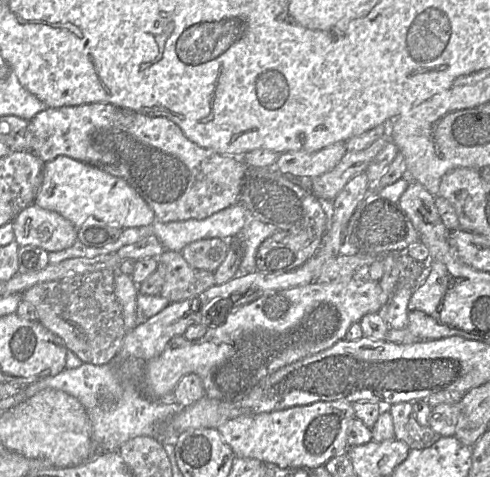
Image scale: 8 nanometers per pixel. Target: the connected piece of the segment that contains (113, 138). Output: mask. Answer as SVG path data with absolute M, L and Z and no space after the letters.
M92 103L47 108L28 123L30 152L41 161L46 163L58 156L67 156L124 179L154 211L156 220L162 223L202 220L239 202L248 165L240 157L221 155L198 146L167 118L146 116L110 103Z

